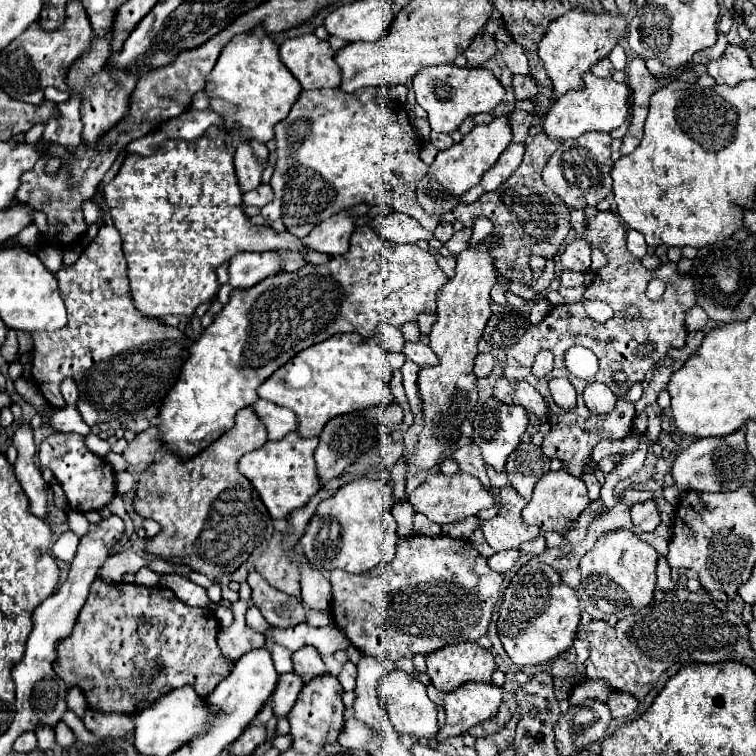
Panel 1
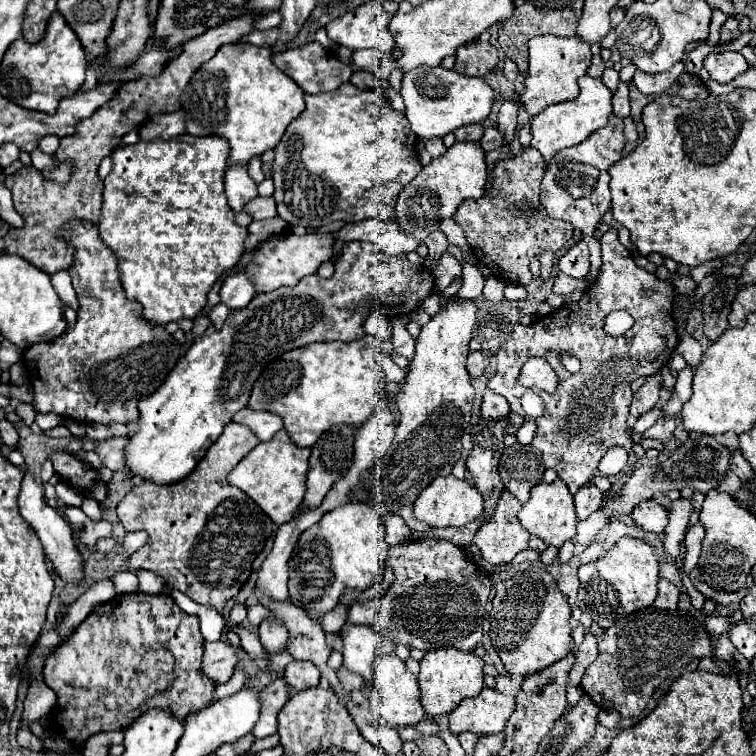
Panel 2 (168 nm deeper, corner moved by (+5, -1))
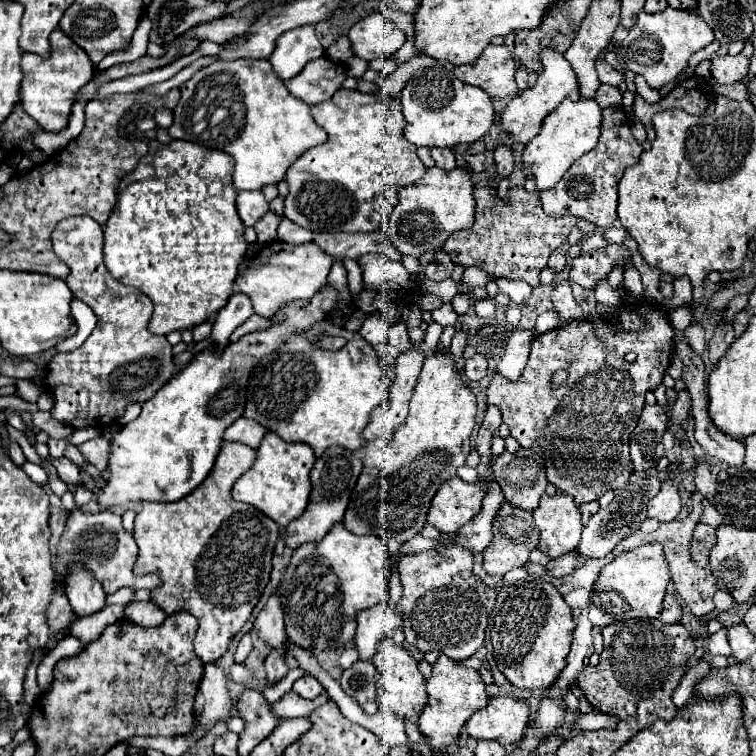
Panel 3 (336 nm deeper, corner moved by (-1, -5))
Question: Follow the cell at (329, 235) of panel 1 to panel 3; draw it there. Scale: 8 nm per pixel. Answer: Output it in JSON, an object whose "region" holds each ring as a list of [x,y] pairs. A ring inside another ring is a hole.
{"region":[[[275,240],[259,250],[243,276],[235,280],[235,284],[239,292],[245,292],[251,298],[255,314],[271,318],[283,304],[299,298],[309,300],[317,290],[321,290],[327,284],[331,264],[333,256],[325,254],[315,242],[289,244],[283,240]]]}

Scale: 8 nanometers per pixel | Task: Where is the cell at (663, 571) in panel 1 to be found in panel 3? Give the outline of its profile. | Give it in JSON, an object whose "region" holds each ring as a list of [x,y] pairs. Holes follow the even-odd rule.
{"region":[[[671,592],[671,594],[665,596],[661,620],[663,620],[665,624],[669,624],[669,622],[679,622],[679,620],[681,620],[681,604],[679,604],[675,592]]]}

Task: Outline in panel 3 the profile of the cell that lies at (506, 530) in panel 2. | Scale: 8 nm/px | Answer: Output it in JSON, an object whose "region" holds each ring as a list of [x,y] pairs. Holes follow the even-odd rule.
{"region":[[[503,502],[495,516],[495,538],[483,552],[483,568],[487,574],[507,574],[513,568],[519,568],[527,562],[529,552],[539,544],[539,532],[533,524],[533,516],[529,510],[511,506],[509,502]]]}

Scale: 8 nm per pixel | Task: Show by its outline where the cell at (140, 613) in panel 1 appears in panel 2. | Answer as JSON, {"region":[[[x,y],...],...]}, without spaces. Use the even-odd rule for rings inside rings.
{"region":[[[139,592],[117,596],[115,600],[97,606],[87,620],[47,658],[43,678],[57,694],[57,704],[49,712],[49,720],[55,724],[51,728],[69,742],[69,752],[73,754],[83,748],[89,736],[119,728],[123,730],[131,724],[131,720],[139,718],[141,712],[151,708],[167,708],[169,712],[175,712],[179,722],[183,722],[183,708],[195,708],[197,712],[213,700],[215,686],[201,672],[201,656],[203,636],[199,632],[199,618],[183,612],[169,596],[149,596]]]}

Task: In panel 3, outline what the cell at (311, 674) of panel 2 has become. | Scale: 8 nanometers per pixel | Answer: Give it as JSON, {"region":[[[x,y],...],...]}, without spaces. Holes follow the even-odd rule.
{"region":[[[305,674],[305,676],[301,676],[301,678],[295,680],[293,690],[295,690],[299,696],[303,696],[303,698],[313,700],[313,698],[317,698],[317,696],[323,692],[323,686],[319,684],[319,680],[317,680],[315,676]]]}

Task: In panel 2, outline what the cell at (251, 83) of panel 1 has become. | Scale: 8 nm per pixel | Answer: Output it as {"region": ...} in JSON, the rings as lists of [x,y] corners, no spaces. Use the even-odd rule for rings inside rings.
{"region":[[[227,44],[205,62],[181,94],[185,132],[191,136],[223,136],[231,144],[229,166],[249,164],[251,158],[273,150],[291,120],[303,114],[303,90],[271,62],[269,46]]]}

